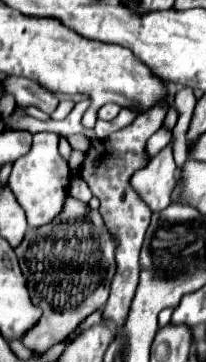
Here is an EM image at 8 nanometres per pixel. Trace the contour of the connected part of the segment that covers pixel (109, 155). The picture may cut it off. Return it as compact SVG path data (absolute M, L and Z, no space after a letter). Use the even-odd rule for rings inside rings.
M85 99L75 104L71 115L63 121L49 121L49 131L57 133L57 135L71 135L71 133L81 133L81 135L87 135L93 139L93 145L91 149L87 151L85 155L85 161L81 165L81 177L87 181L89 189L93 191L95 197L99 197L101 201L101 215L105 219L105 225L109 227L111 235L117 237L117 273L113 277L113 283L111 283L111 295L109 295L109 301L103 309L103 319L105 323L113 323L117 329L121 329L127 321L127 315L129 315L129 307L133 303L133 297L135 297L135 291L137 291L137 285L139 285L139 253L141 253L141 245L143 245L143 239L145 239L145 233L147 233L147 227L149 227L149 221L151 221L151 211L149 207L137 197L137 193L129 187L129 177L147 165L145 161L145 143L147 139L159 131L167 111L169 111L169 103L167 101L161 101L161 103L155 103L153 107L149 107L145 113L141 113L129 127L113 133L109 139L97 139L91 131L85 131L81 127L82 116L85 110L90 106L90 99Z

